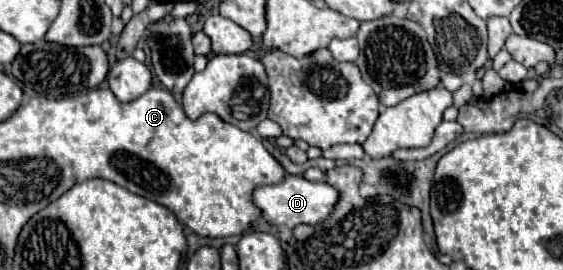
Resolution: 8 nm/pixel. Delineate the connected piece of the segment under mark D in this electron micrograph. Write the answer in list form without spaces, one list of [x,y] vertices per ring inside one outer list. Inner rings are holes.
[[[284,176],[284,182],[272,184],[272,186],[258,186],[252,192],[252,202],[256,208],[260,208],[262,218],[274,226],[286,224],[288,228],[294,228],[298,224],[318,224],[322,222],[330,210],[334,208],[338,200],[338,192],[326,184],[326,182],[310,182],[302,176]]]

